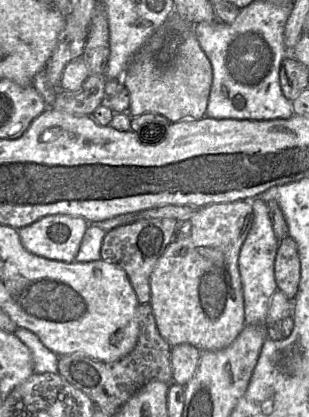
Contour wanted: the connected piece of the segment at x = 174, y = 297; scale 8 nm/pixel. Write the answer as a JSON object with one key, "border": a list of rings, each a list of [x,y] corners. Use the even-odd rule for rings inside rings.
{"border":[[[251,201],[211,204],[196,209],[186,219],[177,220],[175,235],[150,276],[149,304],[157,329],[170,346],[190,344],[200,351],[220,350],[229,346],[243,330],[244,301],[238,257],[253,220]]]}

